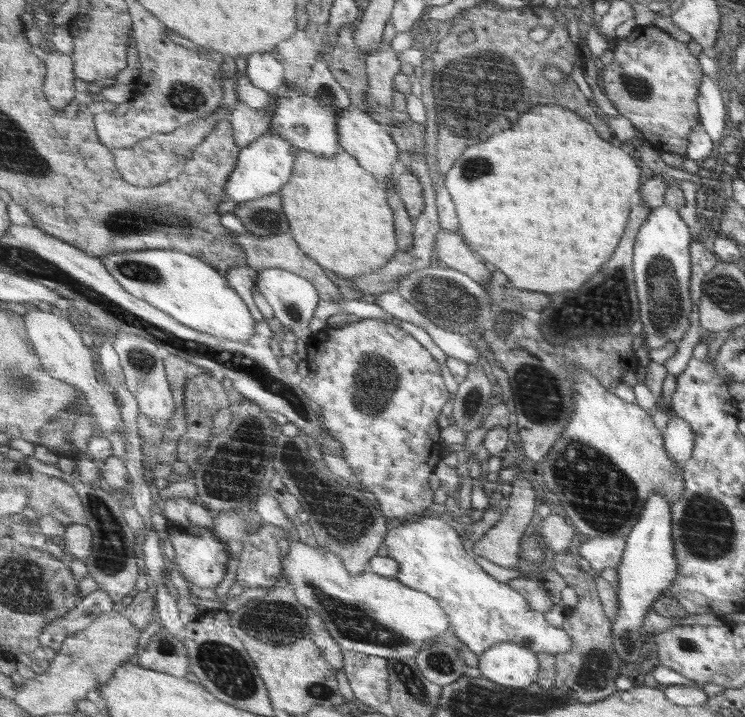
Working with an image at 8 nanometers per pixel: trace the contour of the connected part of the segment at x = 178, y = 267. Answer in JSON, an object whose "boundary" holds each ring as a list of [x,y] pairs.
{"boundary":[[[147,249],[142,251],[113,252],[109,256],[95,256],[102,258],[102,262],[109,268],[114,278],[132,294],[145,300],[148,304],[163,310],[194,330],[206,334],[222,337],[230,341],[248,341],[254,335],[254,318],[250,316],[248,308],[240,300],[240,296],[226,284],[226,276],[219,273],[212,265],[205,264],[198,257],[190,256],[186,252],[172,249]]]}

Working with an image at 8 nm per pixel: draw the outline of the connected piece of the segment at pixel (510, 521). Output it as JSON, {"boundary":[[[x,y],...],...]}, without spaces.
{"boundary":[[[520,472],[511,485],[512,493],[506,512],[502,514],[496,525],[484,534],[481,539],[471,545],[471,551],[475,555],[483,556],[495,564],[512,569],[520,561],[520,541],[528,524],[536,520],[535,510],[538,504],[536,504],[536,494],[532,490],[532,484],[528,482],[522,472]]]}

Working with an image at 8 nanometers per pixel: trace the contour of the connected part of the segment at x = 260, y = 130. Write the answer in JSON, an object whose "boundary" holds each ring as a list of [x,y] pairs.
{"boundary":[[[242,102],[232,105],[232,111],[228,116],[233,125],[233,139],[237,140],[240,148],[246,148],[258,138],[261,138],[272,122],[271,115],[273,110],[254,110],[248,104]]]}

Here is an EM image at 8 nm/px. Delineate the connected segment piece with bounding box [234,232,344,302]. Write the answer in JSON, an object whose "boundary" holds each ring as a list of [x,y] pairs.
{"boundary":[[[290,232],[272,237],[258,237],[247,234],[234,234],[236,242],[242,246],[245,251],[246,266],[255,269],[257,272],[266,268],[280,268],[281,270],[288,270],[301,278],[308,280],[312,286],[318,291],[318,296],[322,300],[328,301],[344,301],[340,297],[338,288],[327,278],[324,273],[324,268],[320,267],[313,258],[310,258],[304,251],[300,250],[298,244],[294,241]]]}

